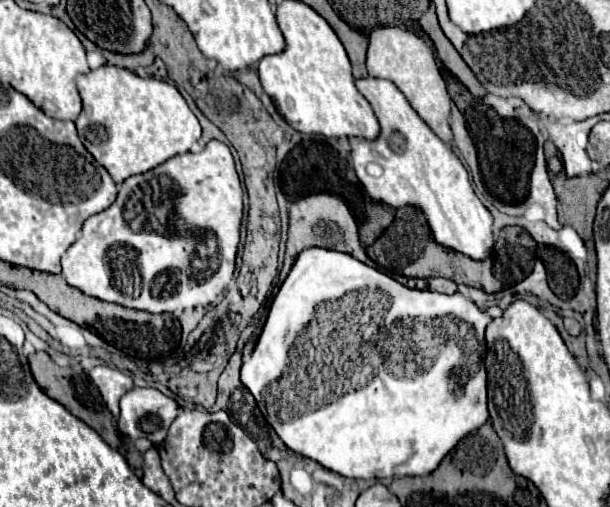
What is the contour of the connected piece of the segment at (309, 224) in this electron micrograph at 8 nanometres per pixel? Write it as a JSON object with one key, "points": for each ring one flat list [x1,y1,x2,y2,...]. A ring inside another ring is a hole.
{"points":[[312,194,312,196,306,196,298,202,294,202,290,206,290,226,288,226,288,244,286,244,286,256,284,256,284,268,282,268,282,274,280,278,284,280,286,274,290,272,296,256,304,250,304,248,312,248,312,246,318,246,318,248,326,248,326,250,338,250,338,252,346,252,350,256,354,256,356,260,368,264,368,266,374,266,374,262,368,258,368,254,364,252,364,248,360,246,360,240,358,240,358,226,348,210,348,206,332,196,332,194]]}

